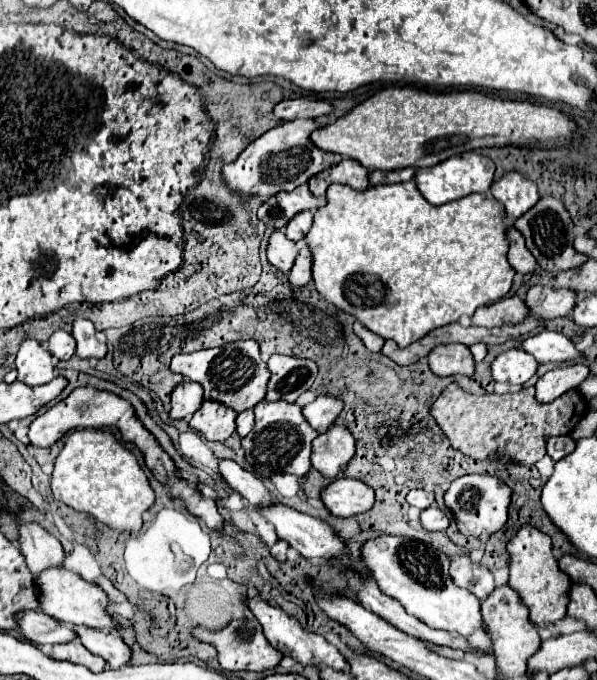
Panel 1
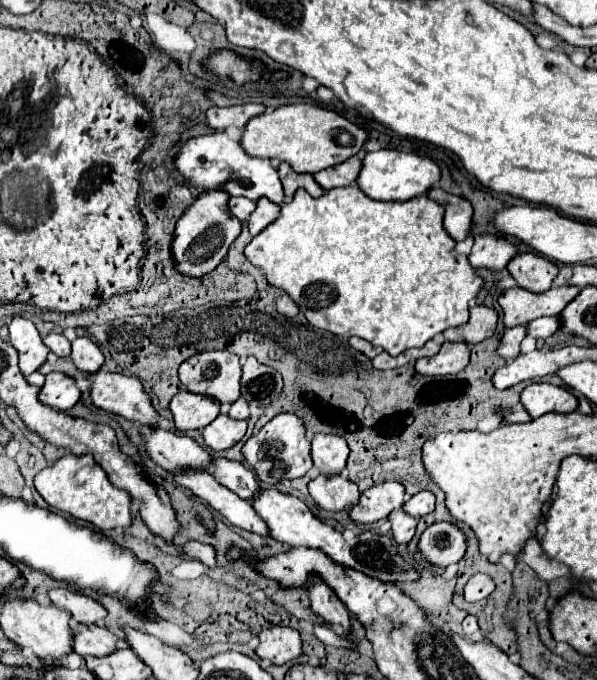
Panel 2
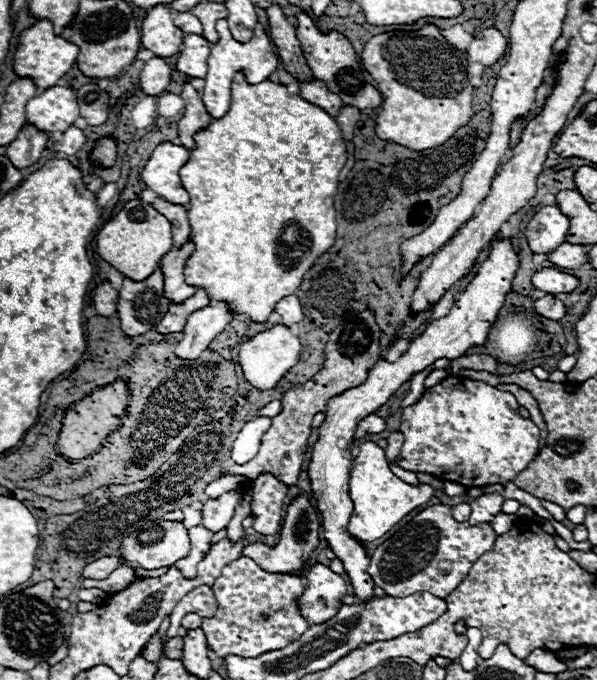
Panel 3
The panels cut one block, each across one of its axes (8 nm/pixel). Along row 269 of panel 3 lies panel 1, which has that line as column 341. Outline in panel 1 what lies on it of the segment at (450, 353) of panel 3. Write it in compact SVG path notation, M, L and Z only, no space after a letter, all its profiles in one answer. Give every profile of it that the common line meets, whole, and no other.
M338 478L322 490L322 500L332 516L348 518L374 506L374 490L360 480Z

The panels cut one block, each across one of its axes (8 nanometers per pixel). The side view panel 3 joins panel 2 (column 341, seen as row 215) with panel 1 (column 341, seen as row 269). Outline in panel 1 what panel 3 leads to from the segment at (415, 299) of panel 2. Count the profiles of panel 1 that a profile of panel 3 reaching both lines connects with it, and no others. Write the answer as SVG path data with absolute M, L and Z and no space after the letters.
M412 180L400 182L400 184L370 186L362 192L356 192L344 184L328 186L326 206L322 206L314 212L314 224L312 224L310 232L306 234L304 242L312 252L312 280L314 280L318 294L326 302L330 302L336 308L344 310L346 314L352 314L354 318L358 318L358 322L362 322L362 326L366 326L370 332L382 336L384 340L394 340L402 348L424 338L430 330L436 330L436 328L442 328L446 324L456 322L462 314L472 316L478 306L492 304L492 302L500 300L502 296L508 294L508 290L512 286L512 276L516 274L506 258L508 240L506 240L506 226L504 226L504 208L494 198L484 198L482 194L470 194L470 196L464 196L460 200L454 200L454 202L448 202L442 206L432 206L430 202L426 202L426 198L422 198L422 194L418 194Z

